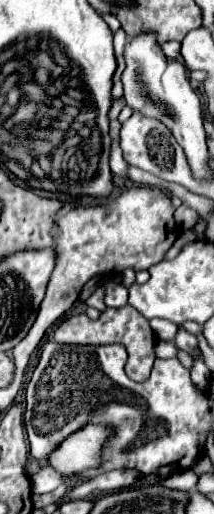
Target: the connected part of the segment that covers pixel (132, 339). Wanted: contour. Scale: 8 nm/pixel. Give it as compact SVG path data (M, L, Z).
M131 305L119 307L119 309L107 309L101 313L97 321L91 321L85 313L73 315L65 319L57 329L53 339L63 345L109 345L109 343L123 343L129 353L129 361L125 365L125 371L129 379L133 381L145 381L151 373L151 367L155 363L155 333L149 325L149 321Z

